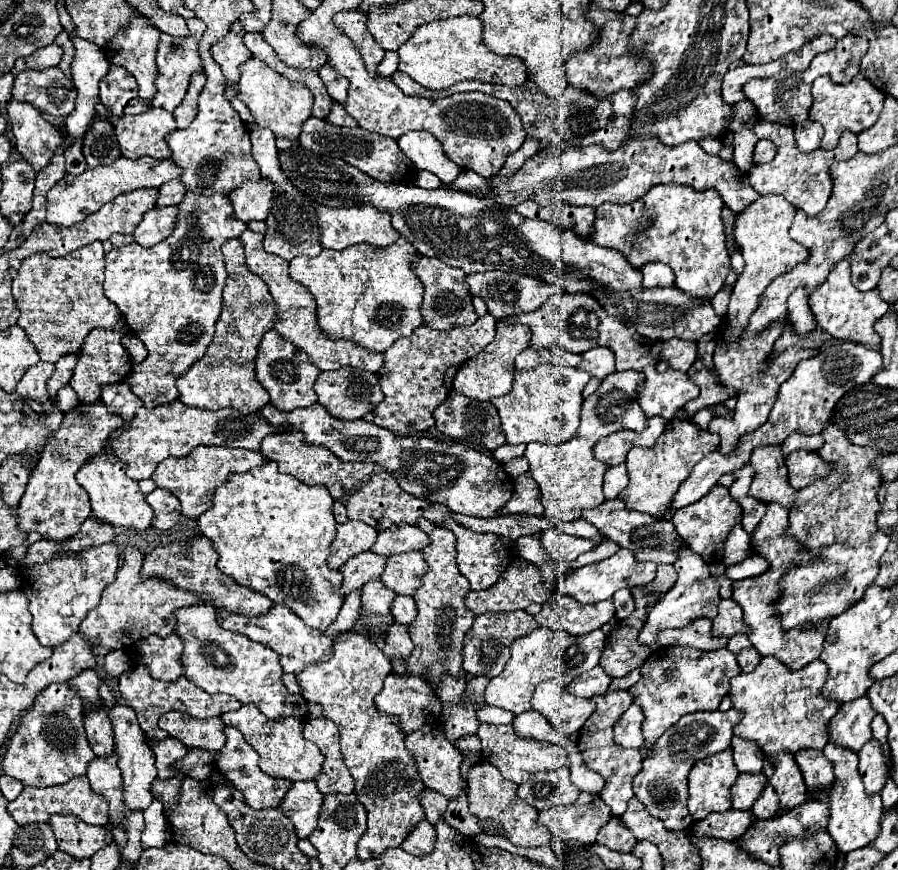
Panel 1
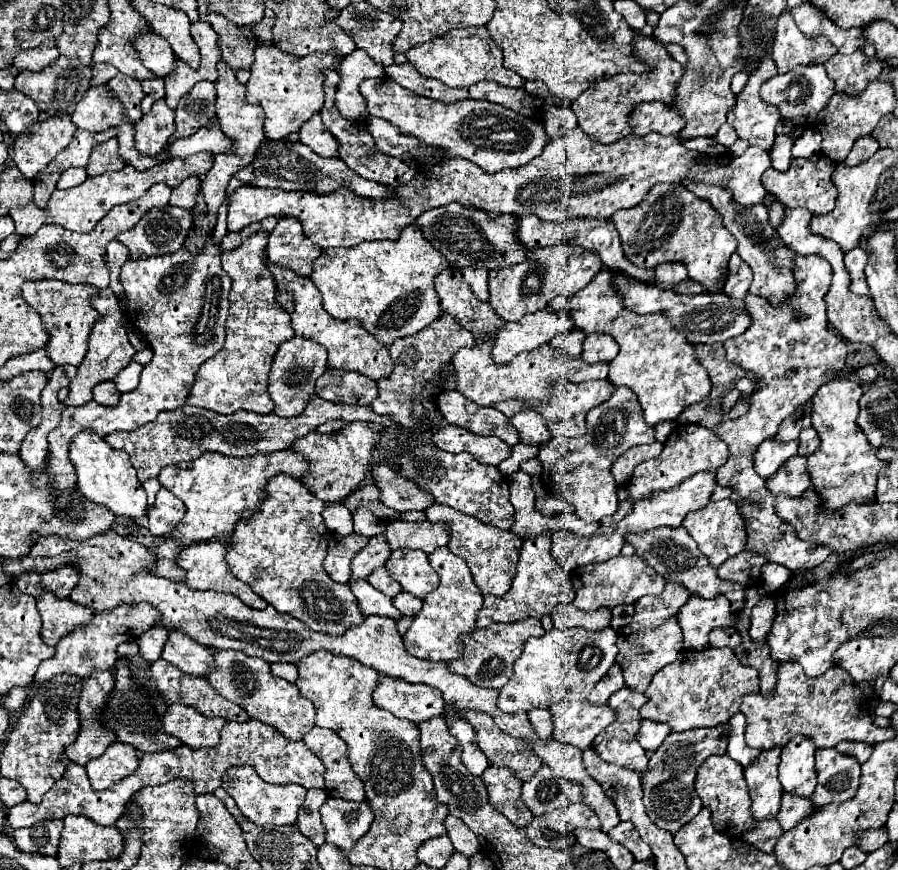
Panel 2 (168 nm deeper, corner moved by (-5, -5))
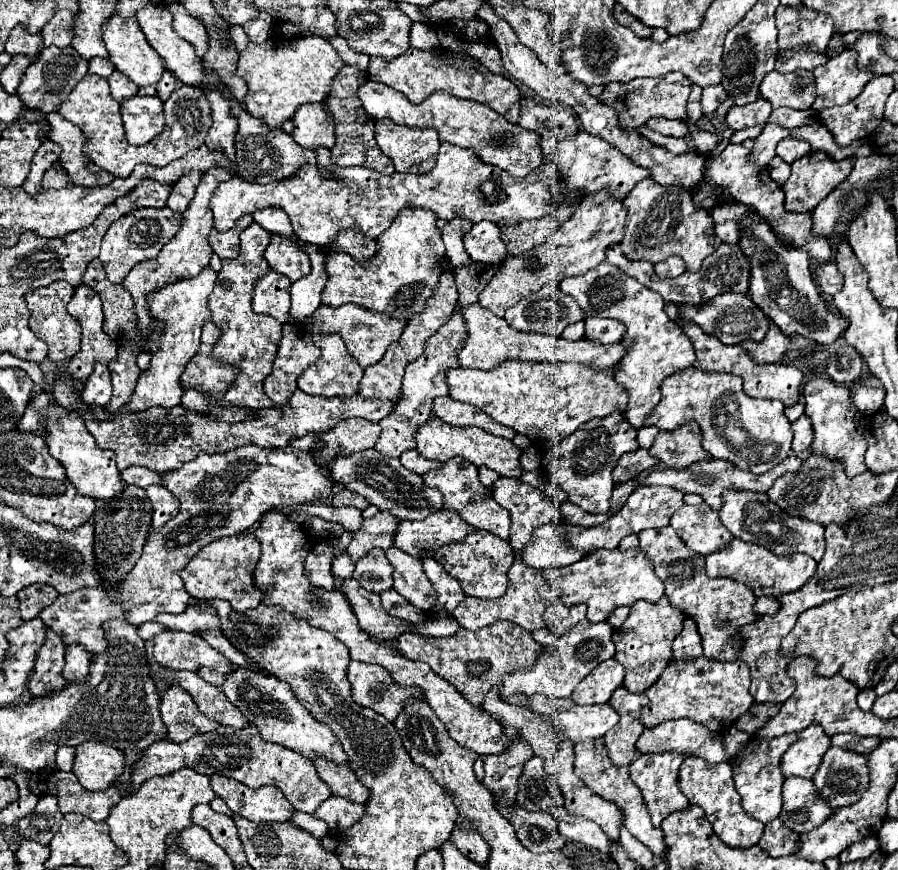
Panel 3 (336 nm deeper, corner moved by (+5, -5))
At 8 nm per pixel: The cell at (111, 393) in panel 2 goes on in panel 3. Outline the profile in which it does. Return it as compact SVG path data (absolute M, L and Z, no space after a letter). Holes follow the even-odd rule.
M96 363L94 373L88 377L84 391L80 393L82 401L90 407L106 407L112 395L112 385L110 385L110 371L106 365Z

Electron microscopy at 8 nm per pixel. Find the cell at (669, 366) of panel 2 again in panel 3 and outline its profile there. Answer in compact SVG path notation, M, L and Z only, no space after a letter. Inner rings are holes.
M600 263L596 269L588 271L588 275L564 279L562 291L576 299L586 317L596 315L606 319L620 319L626 325L622 339L626 343L626 353L618 361L614 379L628 393L626 419L632 427L640 429L644 425L644 419L648 419L648 415L658 407L662 399L662 381L694 365L696 357L690 339L684 335L684 331L680 331L678 323L672 323L672 319L664 315L664 299L658 293L648 291L636 279L628 277L610 263Z

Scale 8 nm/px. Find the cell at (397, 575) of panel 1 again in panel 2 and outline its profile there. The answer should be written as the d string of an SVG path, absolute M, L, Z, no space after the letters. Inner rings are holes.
M396 549L392 551L386 565L402 589L416 595L418 599L424 599L440 583L436 571L430 567L428 555L422 551Z

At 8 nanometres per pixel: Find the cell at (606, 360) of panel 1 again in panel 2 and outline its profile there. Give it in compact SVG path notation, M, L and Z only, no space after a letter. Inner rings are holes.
M594 333L594 335L586 337L582 359L586 359L588 363L612 361L616 355L618 355L618 343L616 343L616 339L612 335Z

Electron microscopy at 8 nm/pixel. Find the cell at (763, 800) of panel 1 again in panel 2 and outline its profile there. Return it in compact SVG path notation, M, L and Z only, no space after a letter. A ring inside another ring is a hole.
M782 793L782 807L778 813L778 821L782 823L782 829L794 829L800 821L814 815L816 807L810 797L798 797L790 793Z

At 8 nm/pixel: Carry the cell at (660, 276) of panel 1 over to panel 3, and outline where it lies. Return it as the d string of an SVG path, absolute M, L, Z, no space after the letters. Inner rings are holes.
M672 255L672 257L656 263L656 265L654 265L654 271L656 271L656 275L658 275L660 279L668 279L668 277L678 277L678 275L682 275L682 273L686 271L686 267L684 267L684 261L682 261L678 255Z

